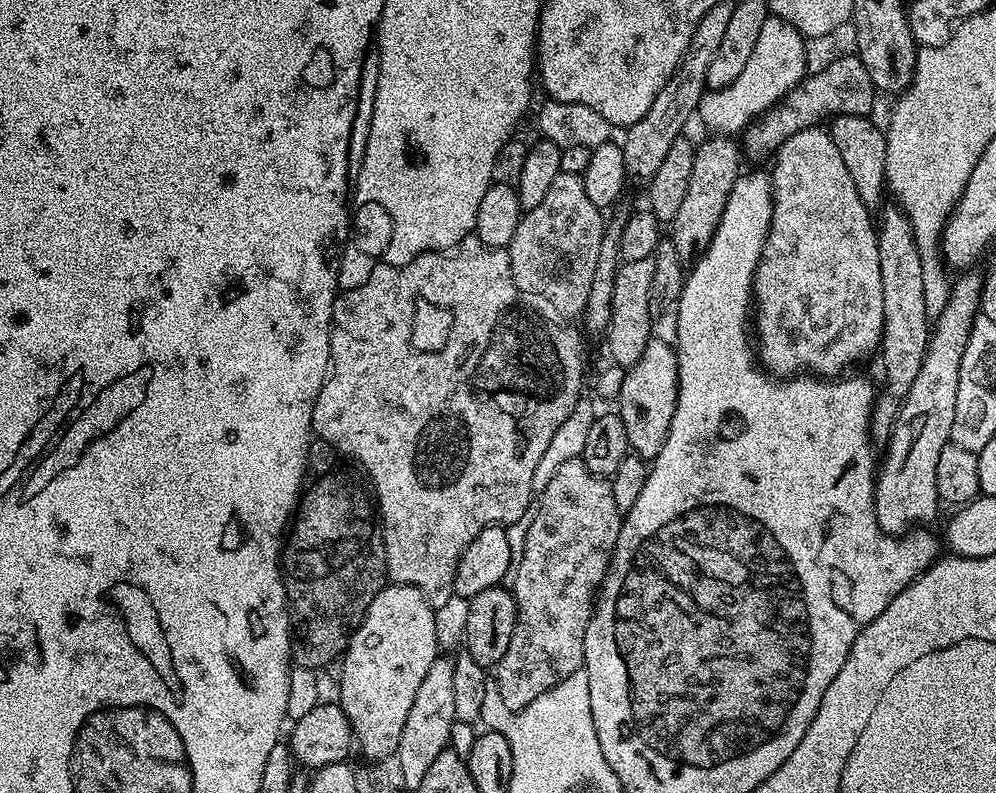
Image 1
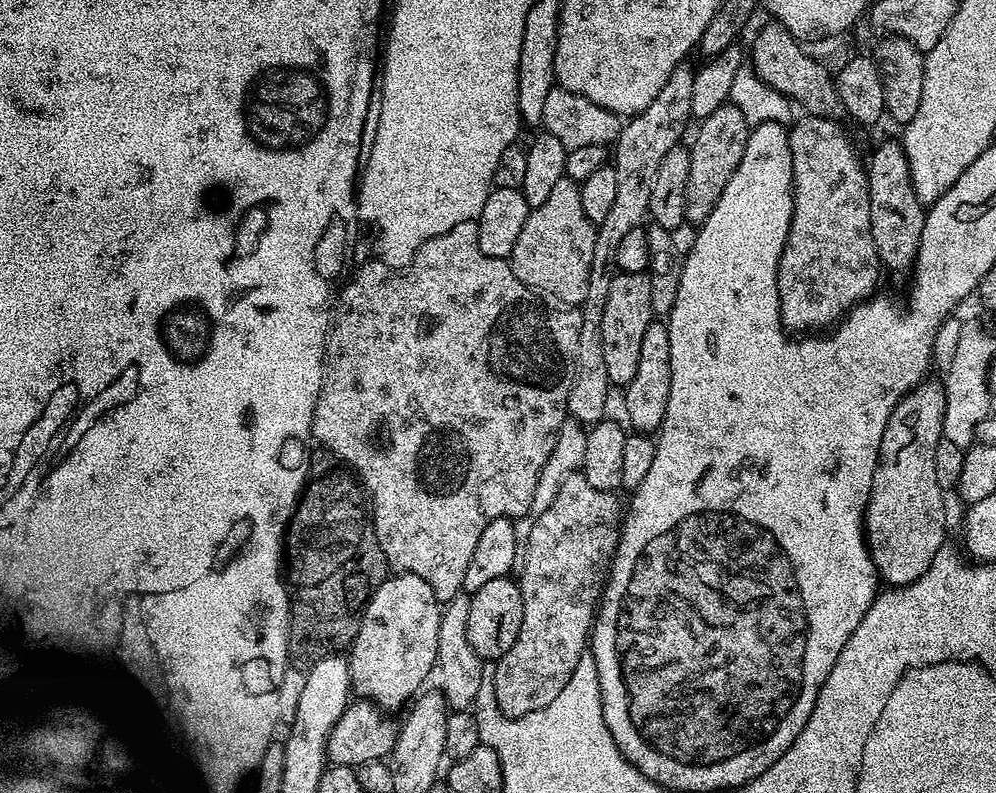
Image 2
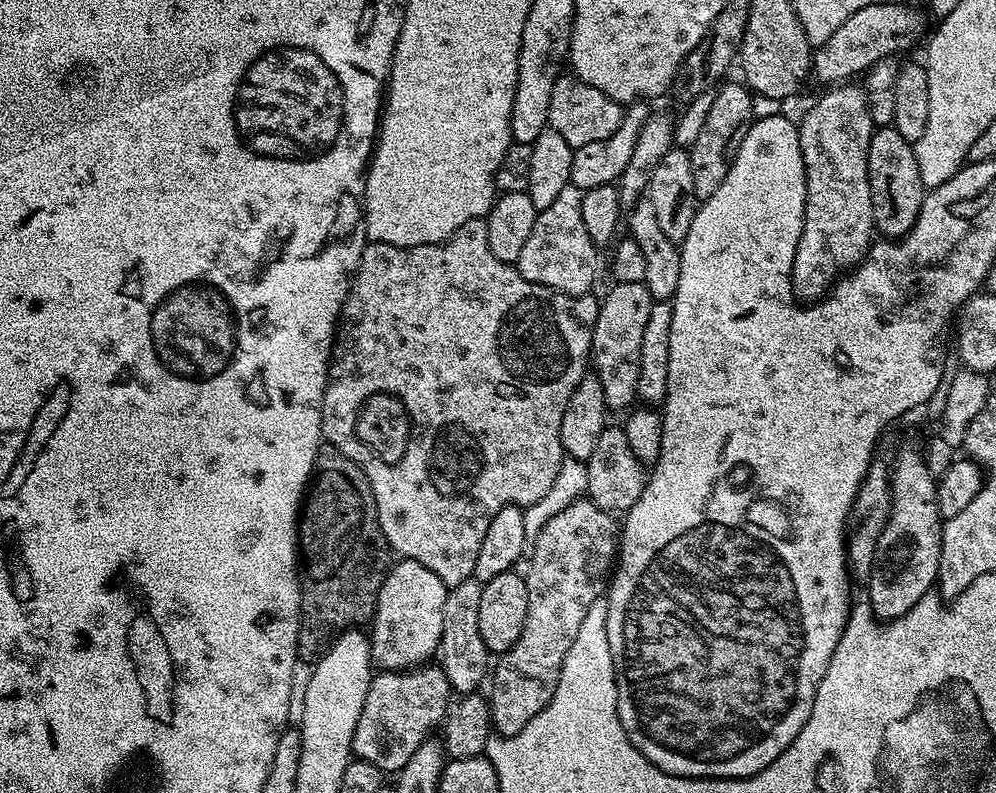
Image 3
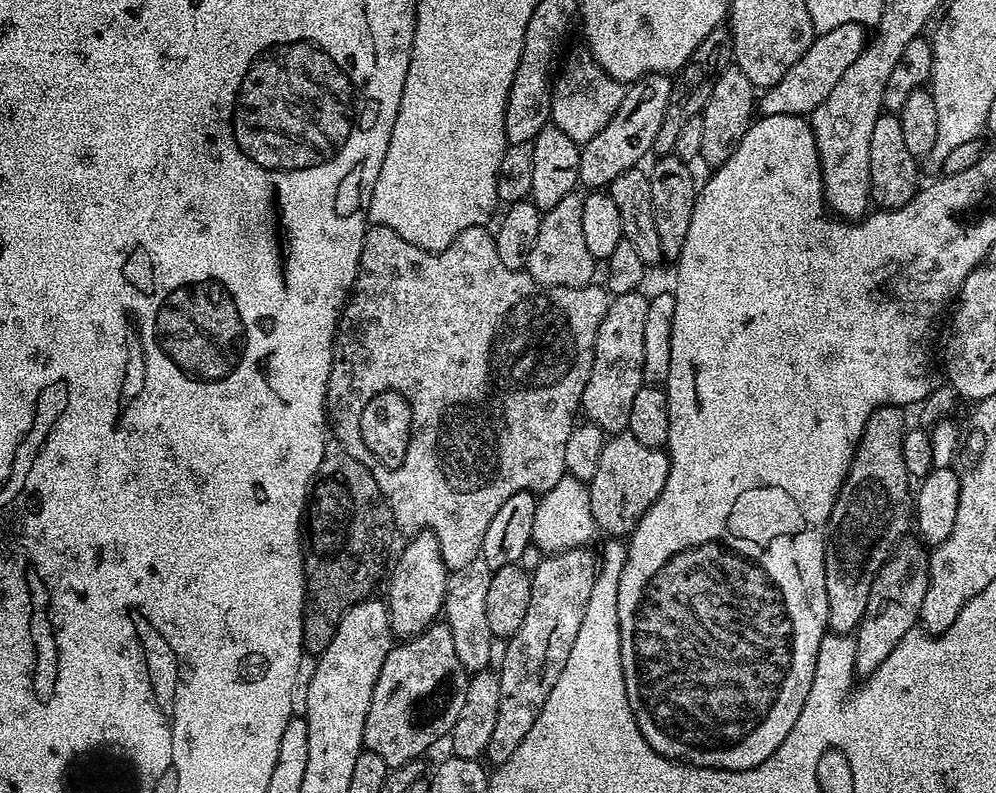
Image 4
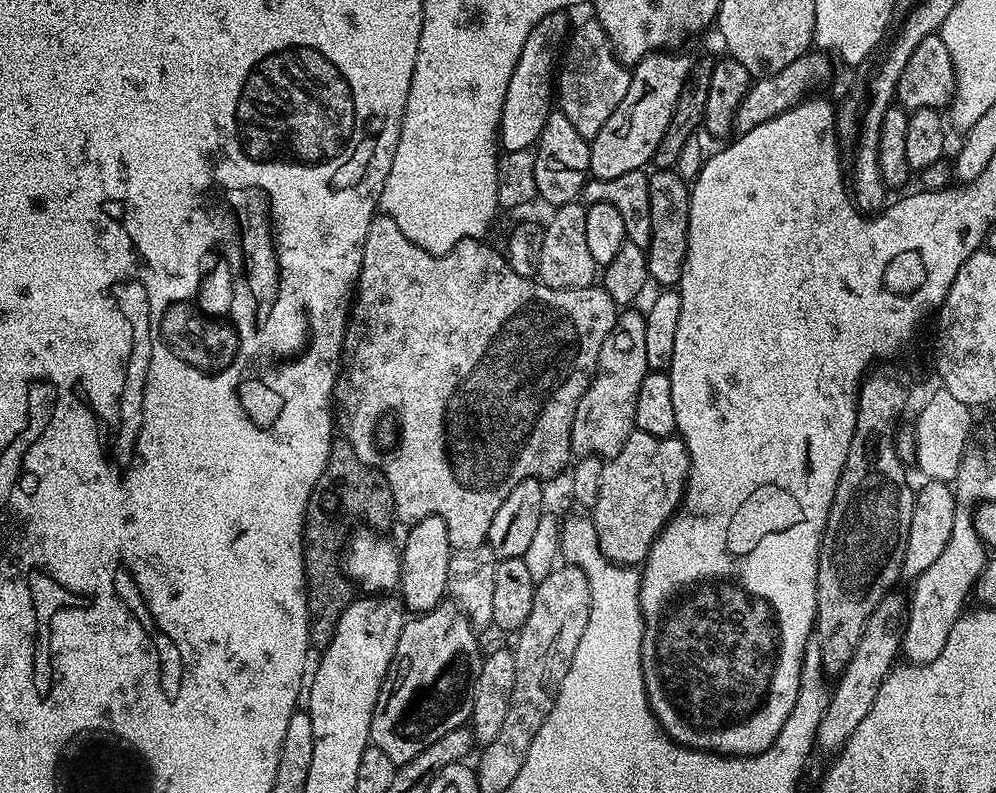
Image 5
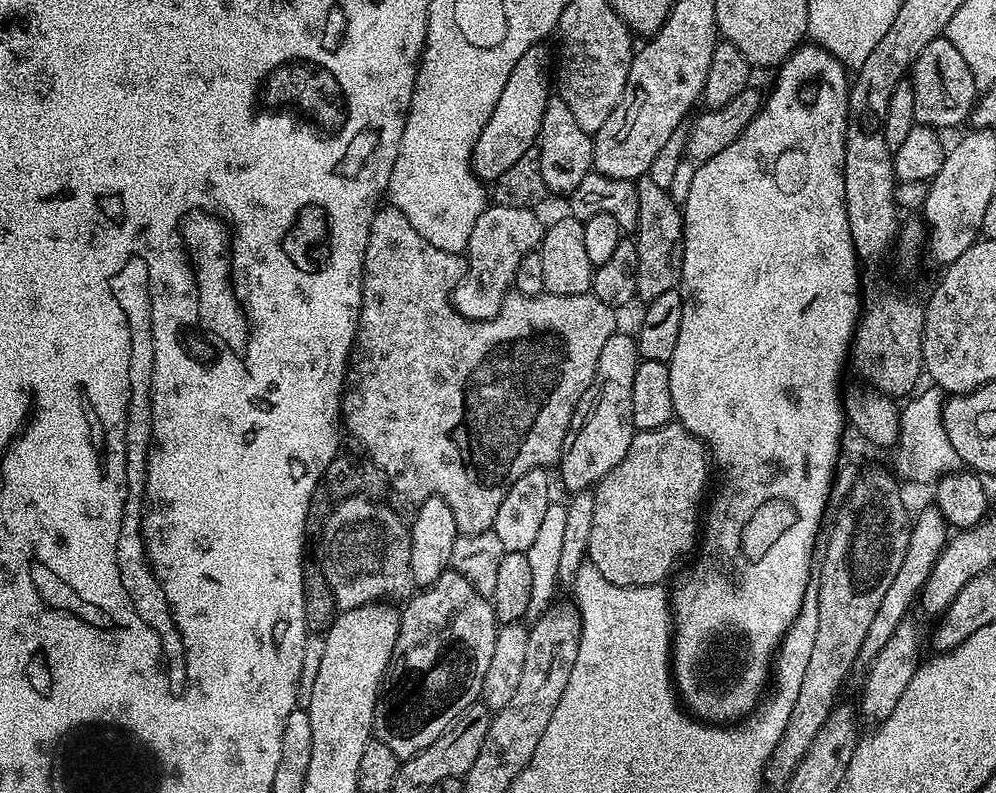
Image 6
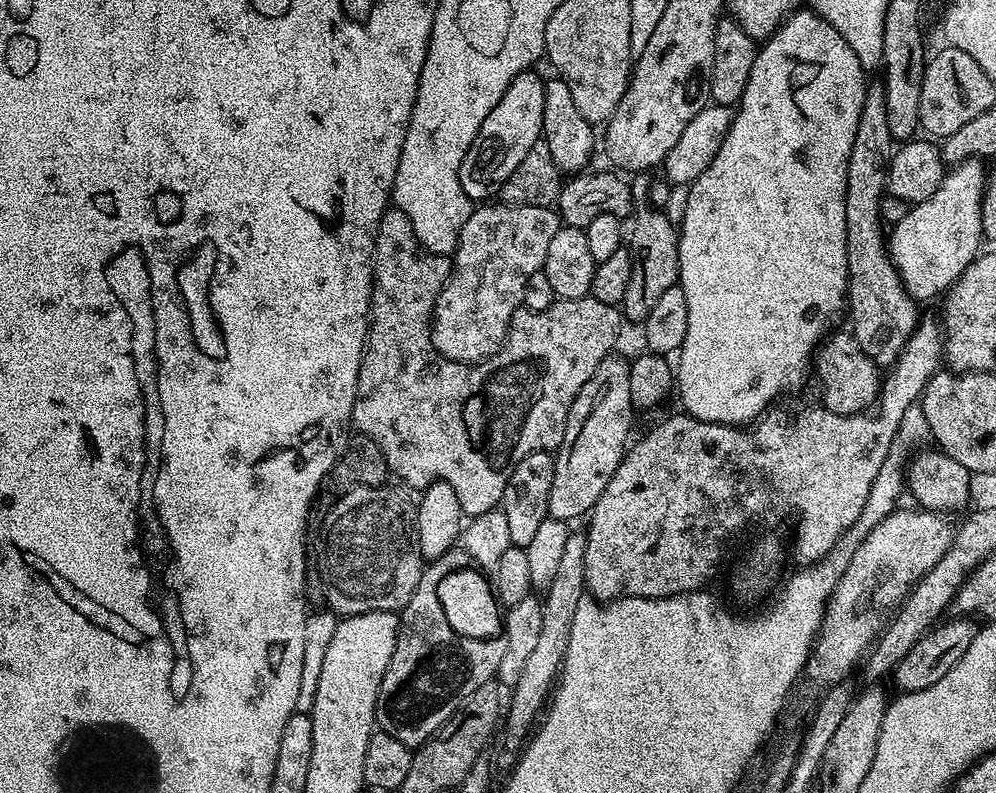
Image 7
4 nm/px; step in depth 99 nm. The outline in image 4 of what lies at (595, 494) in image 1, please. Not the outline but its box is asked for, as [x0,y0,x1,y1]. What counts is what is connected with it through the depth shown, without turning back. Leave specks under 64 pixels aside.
[486,546,598,765]

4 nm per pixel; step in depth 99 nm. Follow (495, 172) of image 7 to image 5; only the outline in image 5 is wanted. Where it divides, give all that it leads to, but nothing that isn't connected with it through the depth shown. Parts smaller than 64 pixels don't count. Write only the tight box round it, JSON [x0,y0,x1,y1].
[498,11,570,152]

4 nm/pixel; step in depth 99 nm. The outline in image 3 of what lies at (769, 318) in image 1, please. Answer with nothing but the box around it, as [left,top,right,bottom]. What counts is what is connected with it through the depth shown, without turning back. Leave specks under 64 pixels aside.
[792,82,874,302]

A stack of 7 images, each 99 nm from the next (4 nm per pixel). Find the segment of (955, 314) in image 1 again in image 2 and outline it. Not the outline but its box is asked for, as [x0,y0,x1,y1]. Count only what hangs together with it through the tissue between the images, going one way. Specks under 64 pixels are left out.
[864,378,948,586]

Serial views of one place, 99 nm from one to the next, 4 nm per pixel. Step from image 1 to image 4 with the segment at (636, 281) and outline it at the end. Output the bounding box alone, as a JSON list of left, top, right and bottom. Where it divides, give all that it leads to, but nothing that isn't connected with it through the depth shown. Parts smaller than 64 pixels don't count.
[580,290,649,434]

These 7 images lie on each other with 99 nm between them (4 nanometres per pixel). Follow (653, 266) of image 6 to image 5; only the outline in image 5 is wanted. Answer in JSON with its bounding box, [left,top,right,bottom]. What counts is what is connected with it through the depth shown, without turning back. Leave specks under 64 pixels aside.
[648,170,690,286]

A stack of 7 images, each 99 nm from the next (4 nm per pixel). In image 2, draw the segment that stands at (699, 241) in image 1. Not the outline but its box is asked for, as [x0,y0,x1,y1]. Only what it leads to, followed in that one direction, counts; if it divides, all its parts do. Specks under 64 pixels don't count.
[685,102,750,226]

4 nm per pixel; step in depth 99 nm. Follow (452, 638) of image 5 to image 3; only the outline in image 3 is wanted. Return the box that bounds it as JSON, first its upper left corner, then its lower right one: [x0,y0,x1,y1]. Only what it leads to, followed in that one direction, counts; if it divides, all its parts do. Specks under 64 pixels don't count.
[353,662,453,774]

